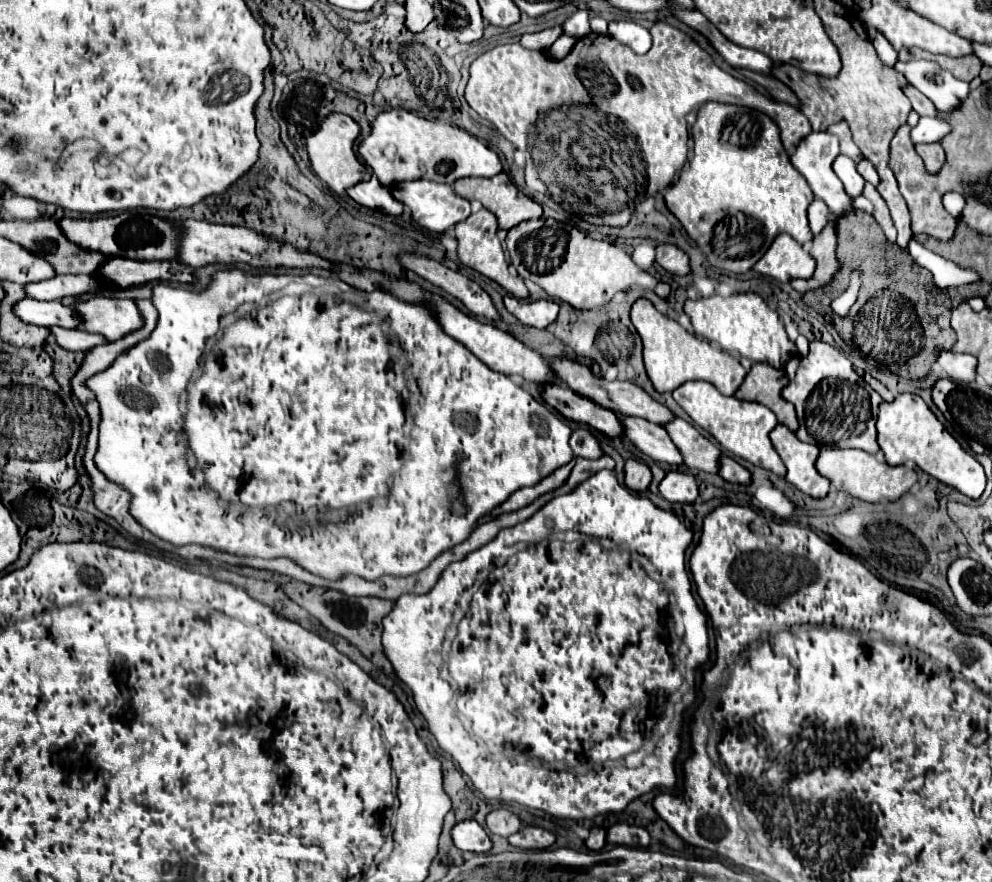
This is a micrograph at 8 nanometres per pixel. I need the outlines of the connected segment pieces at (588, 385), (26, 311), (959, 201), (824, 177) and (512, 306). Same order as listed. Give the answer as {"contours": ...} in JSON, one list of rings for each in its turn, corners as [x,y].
{"contours":[[[[555,357],[555,359],[549,359],[549,367],[555,375],[557,381],[565,383],[567,387],[571,387],[575,393],[581,393],[589,399],[593,399],[595,403],[615,411],[615,413],[621,413],[621,415],[633,415],[633,417],[643,417],[651,423],[659,423],[663,425],[667,419],[673,419],[675,415],[665,407],[661,405],[659,401],[655,401],[653,397],[649,397],[643,389],[639,389],[635,383],[631,381],[607,381],[603,377],[597,377],[593,375],[593,371],[587,367],[587,365],[581,365],[573,359],[567,359],[567,357]]],[[[23,299],[15,307],[15,315],[23,319],[25,323],[31,325],[43,325],[43,327],[67,327],[67,329],[77,329],[83,325],[81,315],[63,305],[61,301],[37,301],[37,299]]],[[[947,193],[943,197],[943,207],[945,207],[945,211],[949,215],[953,215],[957,219],[961,215],[961,211],[963,211],[963,197],[959,193]]],[[[813,131],[813,133],[805,135],[805,137],[799,141],[795,153],[791,155],[791,163],[793,163],[793,167],[805,177],[805,181],[807,181],[809,187],[813,189],[815,197],[823,199],[833,213],[845,213],[847,209],[853,207],[853,197],[847,195],[843,183],[837,179],[837,175],[835,175],[833,169],[831,169],[831,163],[833,163],[833,159],[835,159],[837,155],[839,155],[837,137],[833,137],[833,135],[829,135],[829,133],[815,133],[815,131]]],[[[507,295],[505,299],[505,307],[511,315],[515,315],[523,325],[529,327],[537,327],[537,329],[547,329],[559,313],[559,303],[555,301],[519,301],[511,295]]]]}

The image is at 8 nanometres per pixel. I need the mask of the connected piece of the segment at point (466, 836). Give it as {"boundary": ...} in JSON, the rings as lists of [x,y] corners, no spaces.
{"boundary":[[[461,821],[453,827],[453,843],[461,851],[471,853],[489,853],[491,839],[487,831],[477,821]]]}

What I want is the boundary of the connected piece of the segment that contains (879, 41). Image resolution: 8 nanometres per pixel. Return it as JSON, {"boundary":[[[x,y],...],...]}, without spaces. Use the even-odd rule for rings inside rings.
{"boundary":[[[873,31],[873,33],[871,33],[871,41],[873,41],[875,49],[877,49],[879,59],[881,59],[887,67],[895,67],[895,63],[897,63],[897,51],[893,51],[893,47],[889,45],[889,41],[887,41],[879,31]]]}

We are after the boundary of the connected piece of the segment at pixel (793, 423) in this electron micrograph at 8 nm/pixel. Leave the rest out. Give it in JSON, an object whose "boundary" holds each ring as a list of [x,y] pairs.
{"boundary":[[[757,363],[747,373],[747,377],[745,377],[743,385],[739,387],[739,391],[735,393],[735,397],[741,401],[757,401],[757,403],[769,407],[777,415],[779,423],[783,423],[791,431],[795,431],[799,427],[797,417],[795,417],[795,407],[781,397],[781,389],[787,387],[787,383],[789,383],[789,379],[787,379],[785,371],[773,369],[767,363]]]}

